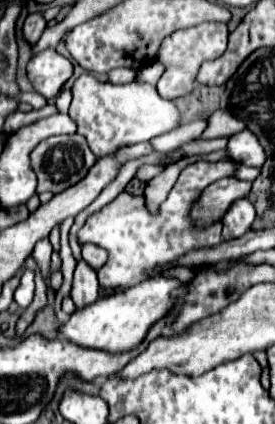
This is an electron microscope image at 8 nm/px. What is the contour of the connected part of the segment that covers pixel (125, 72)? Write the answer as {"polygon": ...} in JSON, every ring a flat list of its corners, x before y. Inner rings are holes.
{"polygon":[[119,67,107,73,111,83,129,83,129,81,137,81,137,71,131,67]]}

